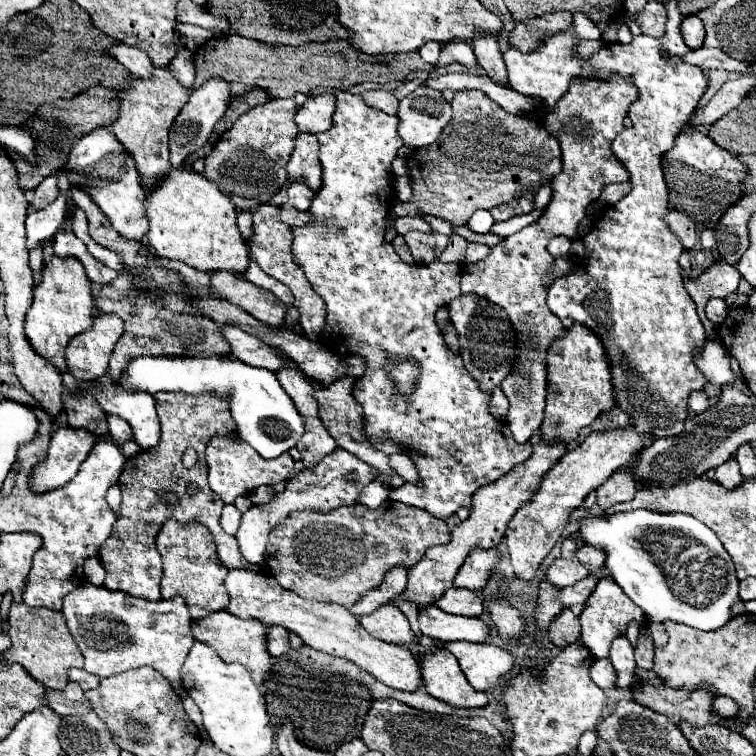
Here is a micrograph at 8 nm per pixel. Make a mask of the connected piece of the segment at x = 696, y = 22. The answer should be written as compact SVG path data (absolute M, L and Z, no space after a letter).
M688 15L684 19L682 37L690 49L700 49L704 45L704 25L696 15Z

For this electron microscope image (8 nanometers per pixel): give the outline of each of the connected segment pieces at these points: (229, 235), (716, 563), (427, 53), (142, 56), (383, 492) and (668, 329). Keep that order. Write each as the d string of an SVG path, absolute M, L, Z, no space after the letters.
M170 169L152 193L146 195L144 207L150 219L148 243L158 257L180 259L198 271L228 271L242 277L248 267L246 241L236 225L236 205L218 191L218 187L196 171Z
M630 511L610 517L588 517L580 523L578 535L584 543L606 551L604 567L610 571L622 591L644 611L648 623L662 623L670 619L700 631L716 631L730 621L730 607L740 601L732 559L728 559L728 553L724 551L720 539L716 539L716 533L690 515Z
M428 41L428 43L424 43L418 51L420 51L420 57L422 57L426 63L436 65L436 55L440 53L440 43L436 43L436 41Z
M118 43L118 45L112 45L108 49L108 55L112 59L116 59L118 63L122 63L132 75L148 75L148 71L152 71L152 61L148 59L148 55L144 51L140 51L138 47L132 47L132 45L124 45L124 43Z
M372 481L360 491L356 503L364 505L368 509L378 509L388 499L388 493L390 493L390 487L384 487L384 483L380 483L380 481Z
M574 15L574 29L562 31L556 39L542 43L538 51L520 53L514 47L508 47L502 53L508 71L508 87L532 97L538 105L540 115L546 117L556 101L568 91L568 83L574 77L590 75L590 77L606 77L608 73L618 73L624 79L632 79L640 89L640 99L630 107L628 117L632 119L632 129L624 129L612 143L614 155L626 165L630 171L632 191L604 211L604 215L594 223L592 231L582 239L584 247L590 251L590 263L582 261L582 273L572 273L562 279L556 279L548 289L548 307L562 321L564 327L572 327L572 323L580 323L588 327L592 333L600 335L604 343L604 351L608 357L612 387L614 387L614 403L630 417L630 425L640 433L654 433L654 439L660 437L676 437L684 429L684 421L688 419L688 397L692 391L702 391L708 379L694 363L694 355L704 349L704 327L696 313L696 305L688 291L684 289L678 257L682 255L680 239L670 231L664 221L664 215L670 207L668 187L662 173L662 155L674 147L676 135L684 131L688 125L702 93L708 87L708 79L702 69L694 65L666 65L662 51L666 49L664 37L654 39L648 35L634 37L628 45L614 43L604 45L596 55L588 59L578 59L575 54L576 44L581 40L599 38L600 29L592 21L586 21L584 15Z

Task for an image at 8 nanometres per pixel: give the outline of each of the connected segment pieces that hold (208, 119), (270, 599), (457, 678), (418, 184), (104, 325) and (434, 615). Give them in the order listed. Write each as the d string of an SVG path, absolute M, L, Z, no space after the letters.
M212 79L212 81L204 83L200 89L192 91L190 101L182 107L180 115L176 117L176 121L170 127L170 161L172 161L172 167L180 167L180 163L188 155L192 155L196 149L200 149L202 145L208 143L208 137L210 137L214 125L224 115L228 103L230 103L230 91L228 91L228 85L224 83L224 79Z
M232 569L225 578L224 585L230 600L226 607L228 613L240 619L256 619L266 627L280 625L290 633L296 633L304 645L334 657L344 657L392 689L412 693L422 687L420 661L414 657L414 653L408 647L392 647L390 643L380 643L380 639L372 639L372 635L364 631L358 619L354 615L348 615L342 605L300 599L300 595L280 587L278 581L266 571Z
M436 647L432 655L424 655L422 663L424 687L428 695L460 709L488 705L486 693L472 691L472 687L464 683L464 675L460 675L460 665L456 663L456 659L452 659L452 655L448 655L446 651L440 651L440 647Z
M476 89L456 91L450 105L454 117L452 123L448 123L448 127L442 131L440 143L432 143L432 147L414 149L406 159L414 195L408 202L393 205L392 210L398 217L434 215L444 221L450 221L454 227L466 225L466 221L472 217L476 209L492 209L494 205L508 203L524 191L536 193L542 179L552 179L562 169L560 143L550 133L546 133L546 129L540 123L506 113L500 105L488 99L488 95Z
M116 315L94 317L92 329L76 335L66 351L68 371L78 381L100 379L108 369L108 359L122 335L122 329L124 323Z
M426 607L420 611L420 631L436 641L470 641L484 643L488 641L488 625L478 617L462 617L444 613L442 609Z

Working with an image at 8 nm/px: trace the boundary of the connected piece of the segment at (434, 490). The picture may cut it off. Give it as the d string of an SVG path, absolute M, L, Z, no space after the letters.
M336 91L334 93L336 97L336 111L334 111L334 117L332 117L332 127L326 131L326 133L320 133L316 135L318 141L320 141L320 161L322 161L322 187L318 189L316 193L316 199L312 201L312 207L310 207L310 215L314 217L314 225L310 227L304 227L304 229L296 229L294 231L294 245L292 245L292 253L294 253L294 259L296 263L304 269L312 289L324 299L326 307L328 307L328 315L326 315L326 329L322 333L322 343L328 345L330 349L334 347L334 351L338 351L340 355L362 355L366 361L368 361L368 371L364 373L364 377L360 377L356 381L356 387L354 387L354 397L356 401L362 405L364 409L364 417L362 417L362 425L364 425L364 435L366 439L370 441L370 445L382 453L408 453L412 451L412 455L416 455L414 463L416 463L416 469L418 469L418 481L416 483L404 483L402 487L398 487L394 493L390 493L390 499L392 501L398 501L398 503L404 503L404 505L410 505L410 507L418 507L418 509L424 509L428 511L430 515L438 517L438 519L448 519L452 517L460 507L472 507L472 495L476 493L476 489L480 489L482 485L488 485L496 479L500 479L504 473L508 473L514 465L518 463L524 463L524 459L528 459L532 455L532 441L524 443L524 445L516 445L512 435L504 431L504 423L498 421L496 417L490 415L488 411L488 405L490 405L490 399L492 399L492 393L488 391L482 391L478 387L478 383L472 379L472 375L464 369L464 363L460 359L460 355L454 355L452 351L448 351L446 343L444 343L444 337L440 335L440 329L436 327L436 321L434 321L434 313L438 311L438 307L444 307L448 305L454 297L460 295L460 277L462 277L462 271L464 267L458 265L458 263L444 263L444 261L434 261L434 263L428 263L428 265L420 265L420 263L404 263L396 253L394 249L390 247L390 243L384 241L384 225L386 223L386 217L390 213L390 207L392 207L392 199L390 199L390 193L394 193L394 173L392 173L392 161L398 153L398 149L404 145L402 137L398 135L398 117L396 115L388 115L376 107L368 107L364 103L364 99L360 95L350 95L346 91Z

